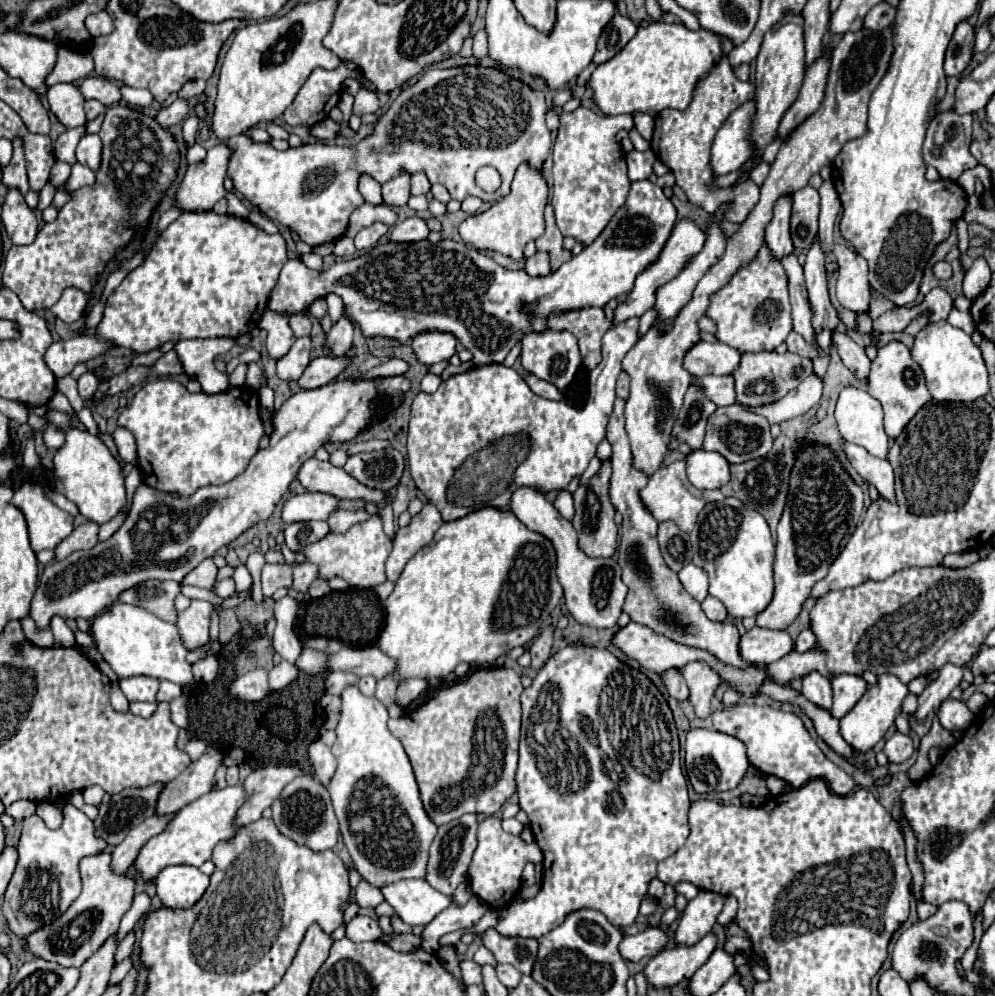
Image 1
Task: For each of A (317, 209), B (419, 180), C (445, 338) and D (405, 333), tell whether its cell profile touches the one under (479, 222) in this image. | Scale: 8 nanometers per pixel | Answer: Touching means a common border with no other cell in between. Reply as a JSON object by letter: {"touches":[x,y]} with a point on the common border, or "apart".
{"A":{"touches":[513,177]},"B":"apart","C":"apart","D":{"touches":[470,246]}}

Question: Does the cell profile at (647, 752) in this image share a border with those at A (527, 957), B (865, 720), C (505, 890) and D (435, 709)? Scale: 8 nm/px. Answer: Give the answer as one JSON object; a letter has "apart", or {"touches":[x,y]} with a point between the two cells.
{"A":{"touches":[514,935]},"B":"apart","C":{"touches":[540,850]},"D":{"touches":[517,761]}}

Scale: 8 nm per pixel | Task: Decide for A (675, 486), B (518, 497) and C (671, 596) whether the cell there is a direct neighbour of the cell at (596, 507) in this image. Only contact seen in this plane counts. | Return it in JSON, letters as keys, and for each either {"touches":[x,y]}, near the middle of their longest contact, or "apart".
{"A":"apart","B":{"touches":[581,549]},"C":{"touches":[609,487]}}

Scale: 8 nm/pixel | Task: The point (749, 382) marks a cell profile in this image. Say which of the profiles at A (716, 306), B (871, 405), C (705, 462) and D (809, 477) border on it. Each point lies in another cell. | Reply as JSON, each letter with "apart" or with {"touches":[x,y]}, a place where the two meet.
{"A":{"touches":[759,351]},"B":"apart","C":"apart","D":"apart"}

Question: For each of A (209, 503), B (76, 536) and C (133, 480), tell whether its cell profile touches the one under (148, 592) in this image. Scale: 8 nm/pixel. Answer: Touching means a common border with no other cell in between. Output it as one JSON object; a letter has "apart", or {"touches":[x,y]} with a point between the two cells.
{"A":{"touches":[146,580]},"B":"apart","C":"apart"}

